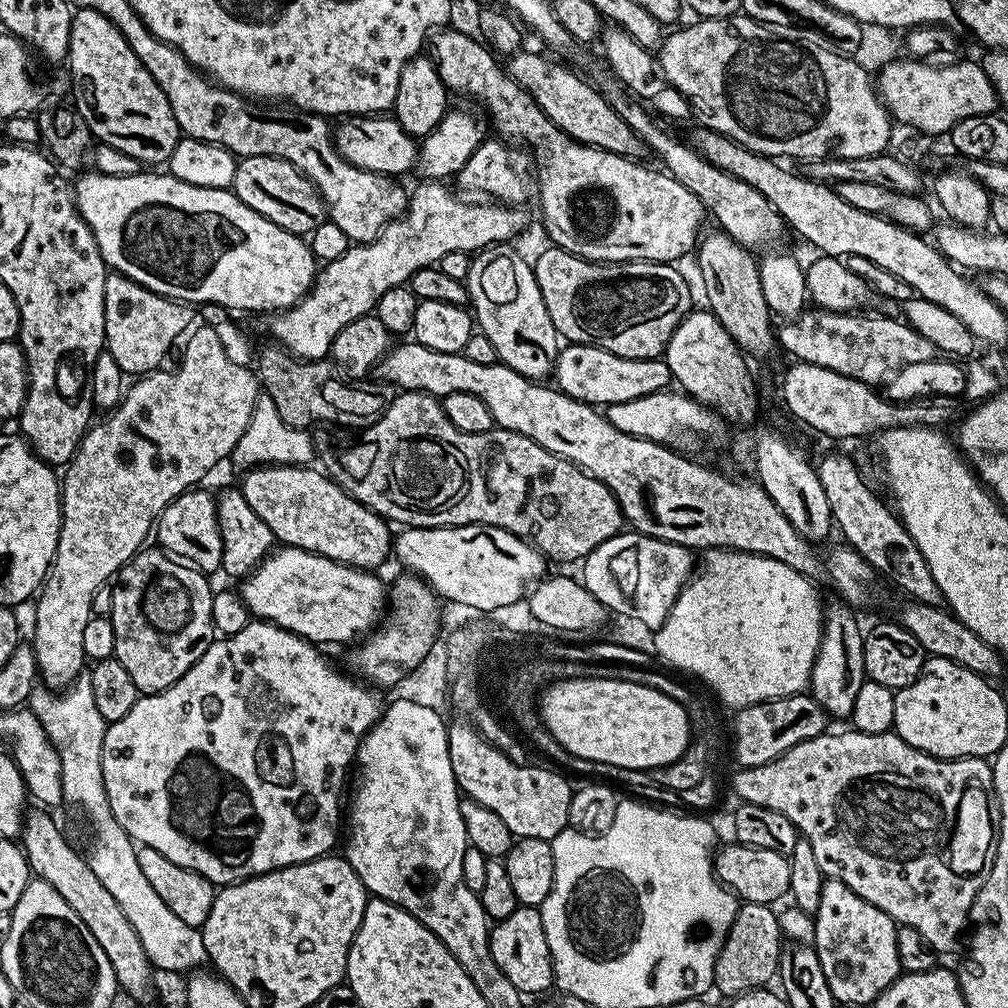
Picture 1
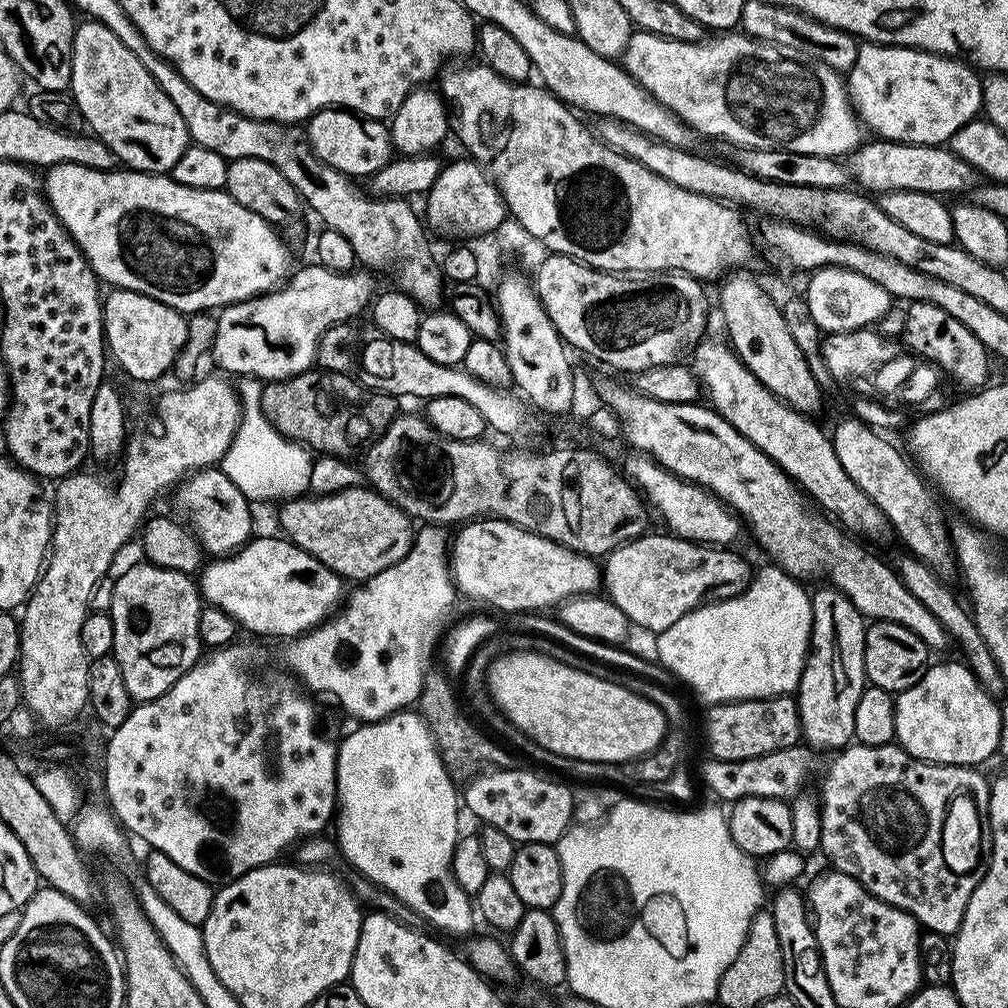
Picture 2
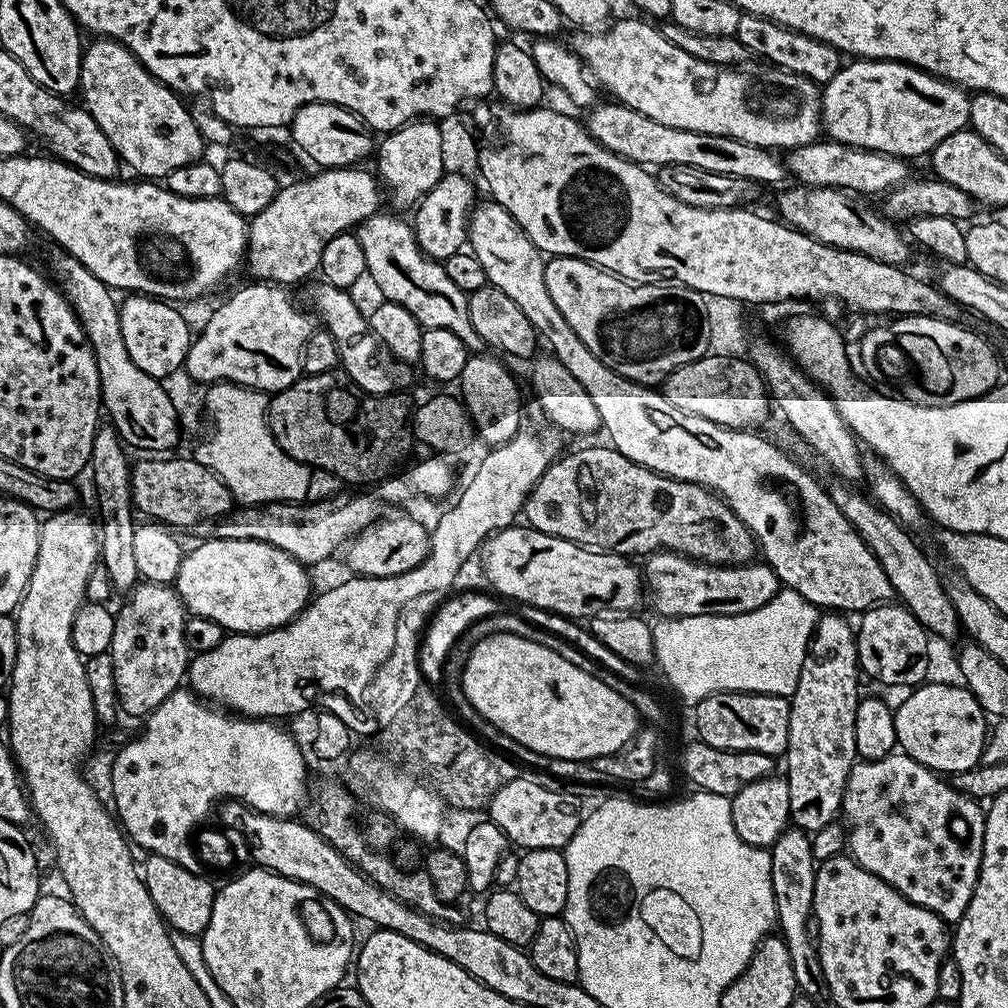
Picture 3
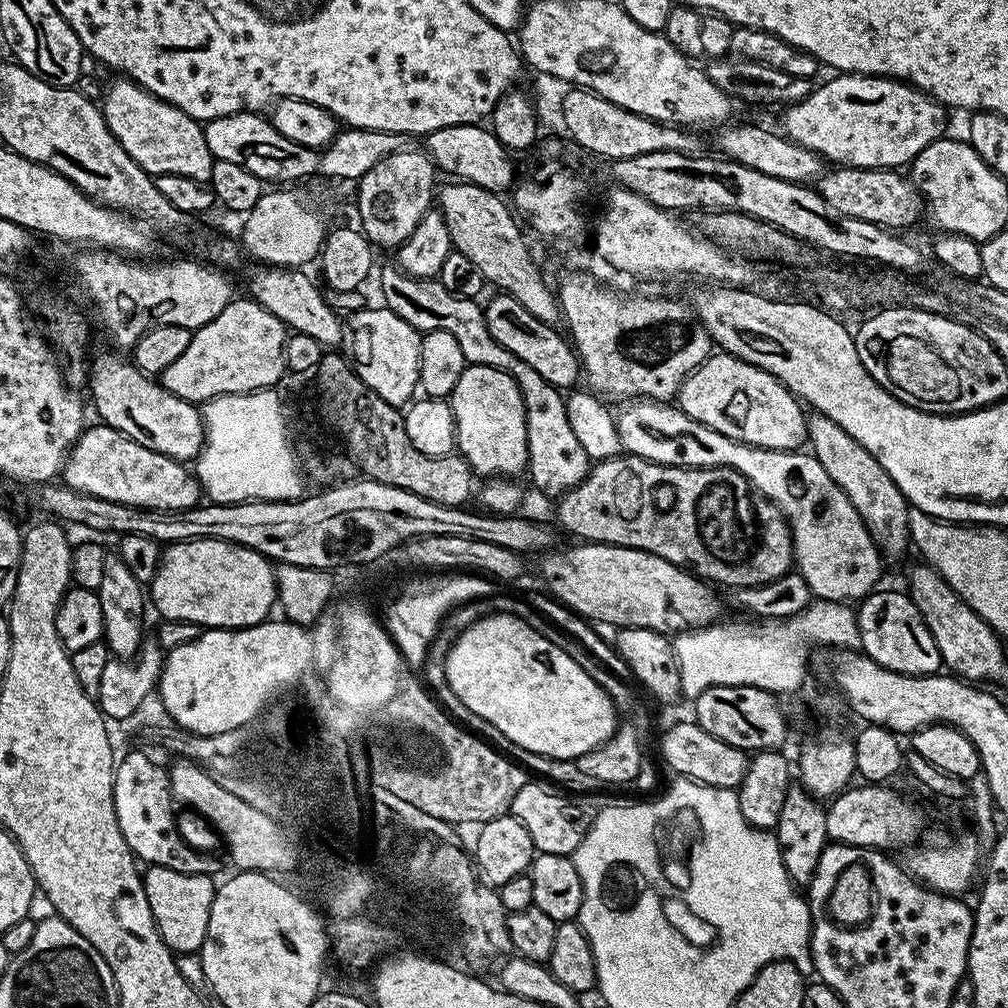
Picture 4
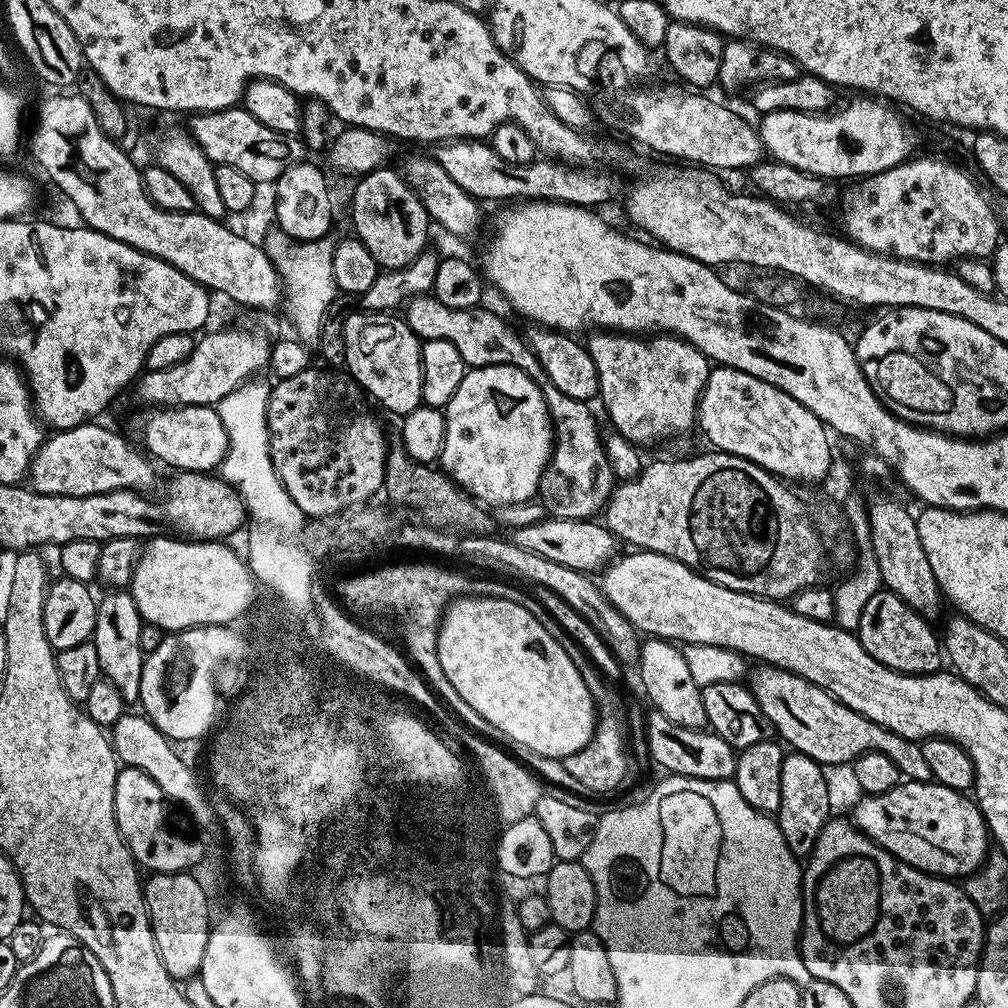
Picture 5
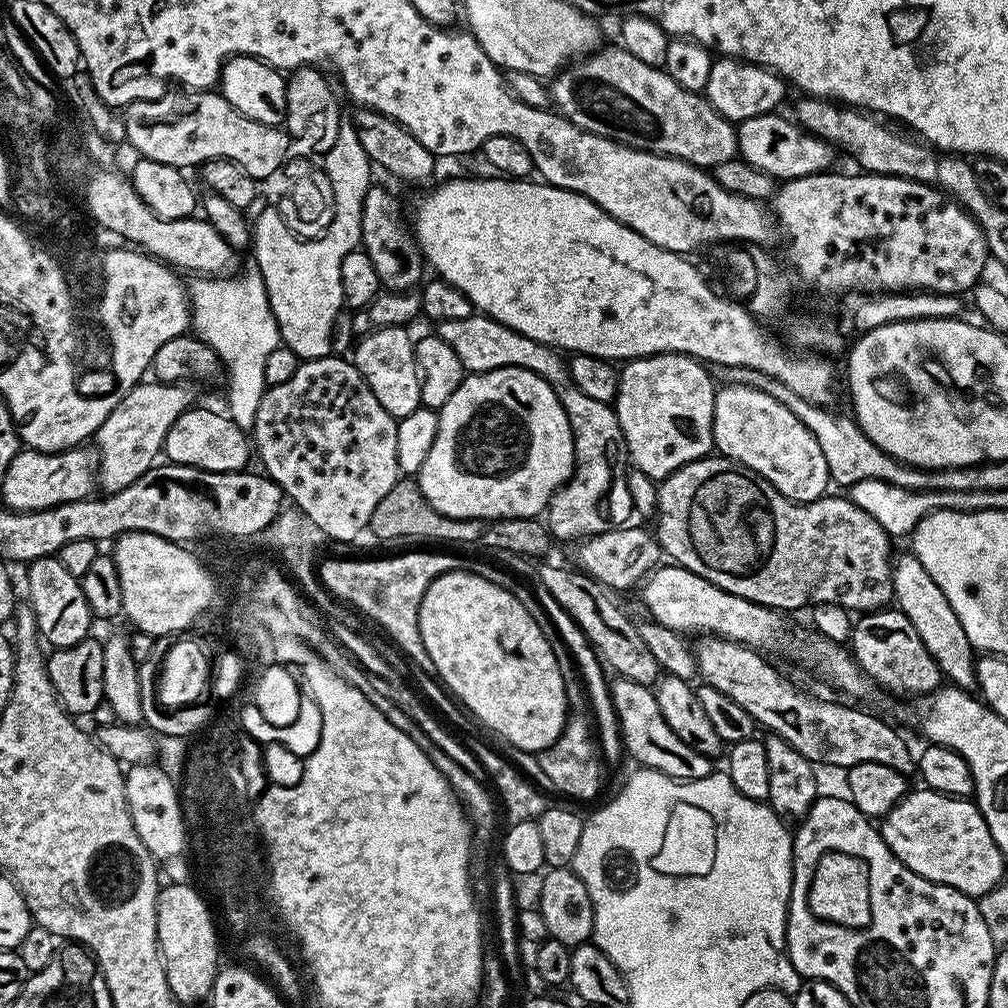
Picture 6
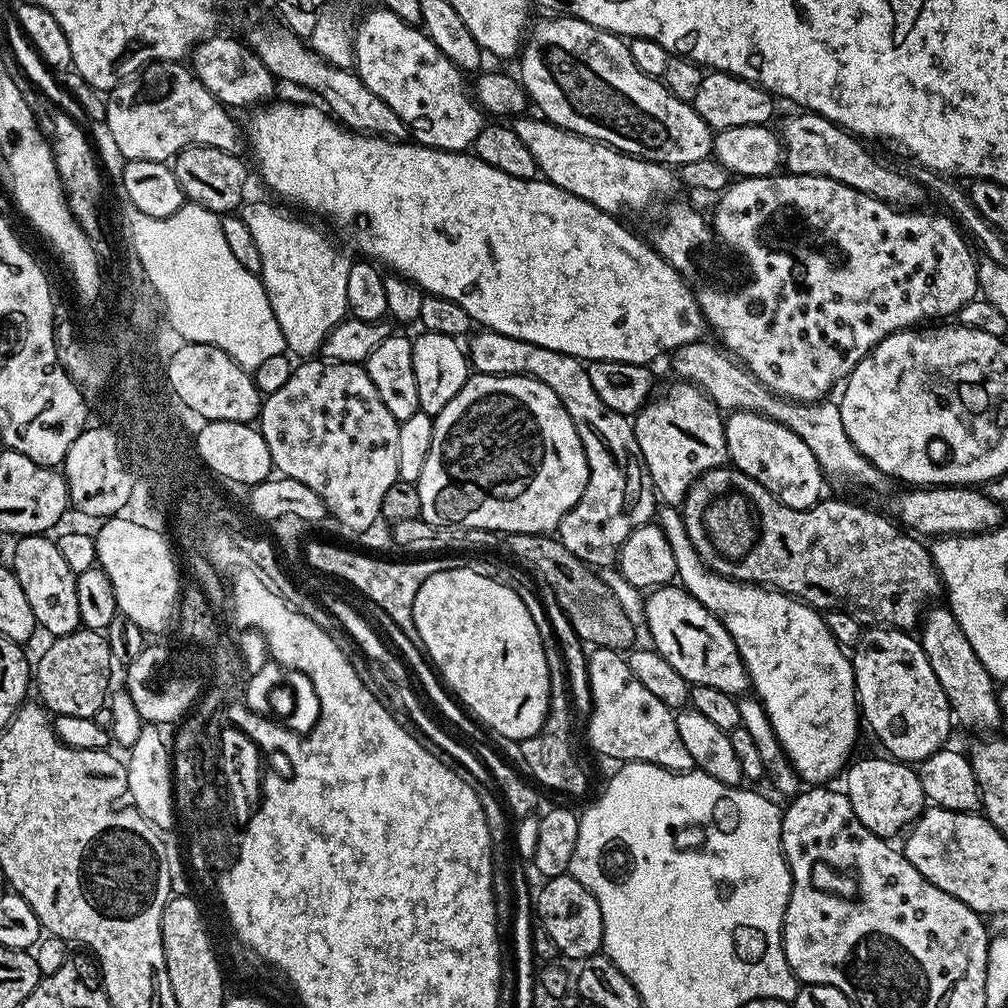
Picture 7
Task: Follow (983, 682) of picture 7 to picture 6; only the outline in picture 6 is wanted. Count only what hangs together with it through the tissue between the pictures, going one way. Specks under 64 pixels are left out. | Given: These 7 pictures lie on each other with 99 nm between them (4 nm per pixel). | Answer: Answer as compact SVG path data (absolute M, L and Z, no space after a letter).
M911 551L895 557L892 566L892 595L895 607L906 618L910 618L910 626L922 638L922 646L930 650L930 658L940 667L940 675L949 685L972 690L976 688L977 653L970 638L966 638L966 630L962 630L962 622L958 622L958 614L954 614L954 606L946 602L946 594L938 590L938 582L926 574L926 566L918 562Z

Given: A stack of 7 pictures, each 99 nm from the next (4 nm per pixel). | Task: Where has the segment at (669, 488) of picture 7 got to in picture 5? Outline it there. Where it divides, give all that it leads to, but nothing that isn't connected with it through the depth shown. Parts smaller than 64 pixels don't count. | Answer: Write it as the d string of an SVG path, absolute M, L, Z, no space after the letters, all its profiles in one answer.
M596 330L586 340L590 358L598 366L600 379L599 403L604 403L608 416L612 419L611 427L620 432L634 445L645 446L660 440L663 436L676 436L679 432L688 432L698 420L700 396L708 381L710 361L689 340L682 340L671 334L652 334L645 338L640 334L625 334Z

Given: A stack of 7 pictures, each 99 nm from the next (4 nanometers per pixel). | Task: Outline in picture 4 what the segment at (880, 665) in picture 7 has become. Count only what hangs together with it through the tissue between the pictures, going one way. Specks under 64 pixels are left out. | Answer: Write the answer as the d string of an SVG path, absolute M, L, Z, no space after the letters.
M873 590L859 601L860 648L865 656L878 662L883 668L909 674L936 674L941 671L942 661L934 634L926 626L918 606L912 597L900 592Z

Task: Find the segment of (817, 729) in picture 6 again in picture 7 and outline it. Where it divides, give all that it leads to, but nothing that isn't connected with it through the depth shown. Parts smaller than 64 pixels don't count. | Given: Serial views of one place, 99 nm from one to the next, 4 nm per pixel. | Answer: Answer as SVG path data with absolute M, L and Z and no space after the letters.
M683 586L654 588L647 593L643 627L648 628L649 634L652 635L651 647L658 654L662 654L662 658L666 658L666 662L670 662L670 666L674 666L674 670L678 670L678 674L682 674L682 678L686 678L689 685L714 686L714 690L722 690L737 698L749 691L748 671L738 654L734 638L728 633L726 626L722 626L720 619L710 614L710 610L699 604Z

